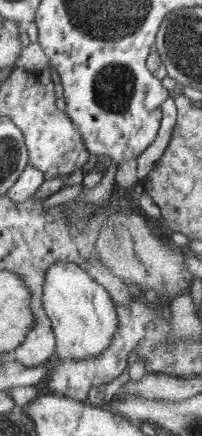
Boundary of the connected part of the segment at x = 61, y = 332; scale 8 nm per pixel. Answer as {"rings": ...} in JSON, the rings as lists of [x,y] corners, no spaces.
{"rings":[[[59,261],[48,271],[43,291],[44,308],[52,318],[60,359],[99,357],[111,347],[119,329],[117,305],[104,285],[99,284],[86,267],[73,261]]]}

